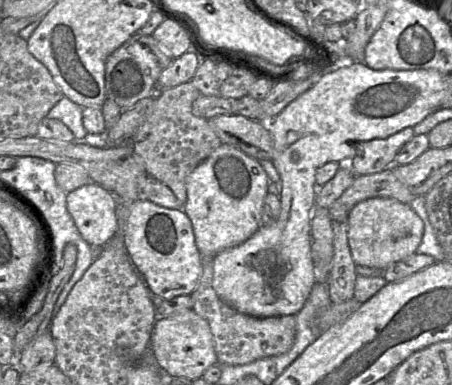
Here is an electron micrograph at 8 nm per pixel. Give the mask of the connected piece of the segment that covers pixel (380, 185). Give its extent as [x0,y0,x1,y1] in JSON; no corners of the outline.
[327,168,415,221]

